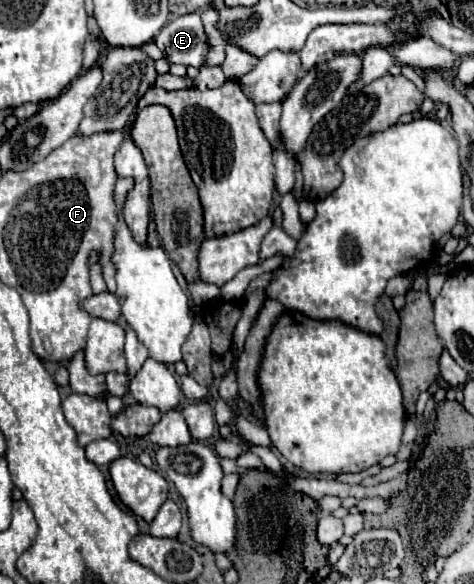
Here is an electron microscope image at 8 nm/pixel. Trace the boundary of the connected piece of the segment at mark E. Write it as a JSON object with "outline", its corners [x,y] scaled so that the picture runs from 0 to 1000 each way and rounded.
{"outline":[[[367,27],[325,65],[325,75],[346,89],[354,110],[422,116],[435,92],[435,58],[422,27]]]}

